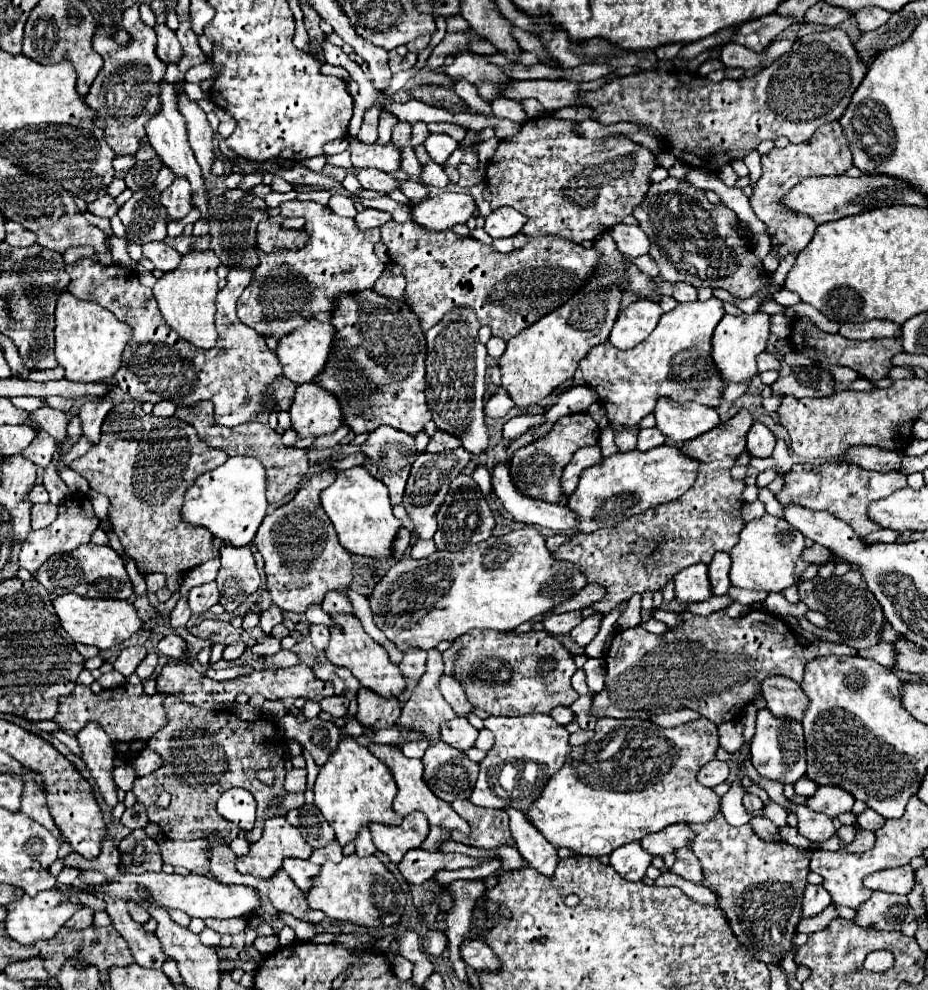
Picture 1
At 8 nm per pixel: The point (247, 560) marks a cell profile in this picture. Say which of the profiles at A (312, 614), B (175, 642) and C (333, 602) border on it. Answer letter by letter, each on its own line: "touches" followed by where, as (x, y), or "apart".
A: apart
B: apart
C: apart

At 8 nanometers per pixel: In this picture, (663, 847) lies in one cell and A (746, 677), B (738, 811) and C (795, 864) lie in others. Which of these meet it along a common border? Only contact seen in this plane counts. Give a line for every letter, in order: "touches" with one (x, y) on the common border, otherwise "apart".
A: apart
B: apart
C: touches (693, 836)

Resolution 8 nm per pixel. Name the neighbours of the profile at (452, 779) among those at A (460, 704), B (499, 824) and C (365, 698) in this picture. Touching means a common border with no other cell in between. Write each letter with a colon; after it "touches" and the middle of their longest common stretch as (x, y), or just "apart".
A: apart
B: touches (459, 797)
C: apart

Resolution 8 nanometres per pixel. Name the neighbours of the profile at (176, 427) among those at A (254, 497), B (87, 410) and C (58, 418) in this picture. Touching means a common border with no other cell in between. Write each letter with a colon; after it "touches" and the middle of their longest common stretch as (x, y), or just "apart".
A: touches (184, 497)
B: touches (101, 426)
C: apart

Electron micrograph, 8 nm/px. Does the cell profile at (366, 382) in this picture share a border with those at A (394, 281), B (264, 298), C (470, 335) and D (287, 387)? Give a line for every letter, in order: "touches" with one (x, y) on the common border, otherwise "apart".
A: touches (388, 296)
B: touches (349, 294)
C: touches (425, 378)
D: apart

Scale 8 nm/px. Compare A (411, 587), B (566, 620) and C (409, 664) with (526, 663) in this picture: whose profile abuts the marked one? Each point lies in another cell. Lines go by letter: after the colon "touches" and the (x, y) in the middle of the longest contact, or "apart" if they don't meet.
A: touches (482, 629)
B: touches (548, 633)
C: apart

